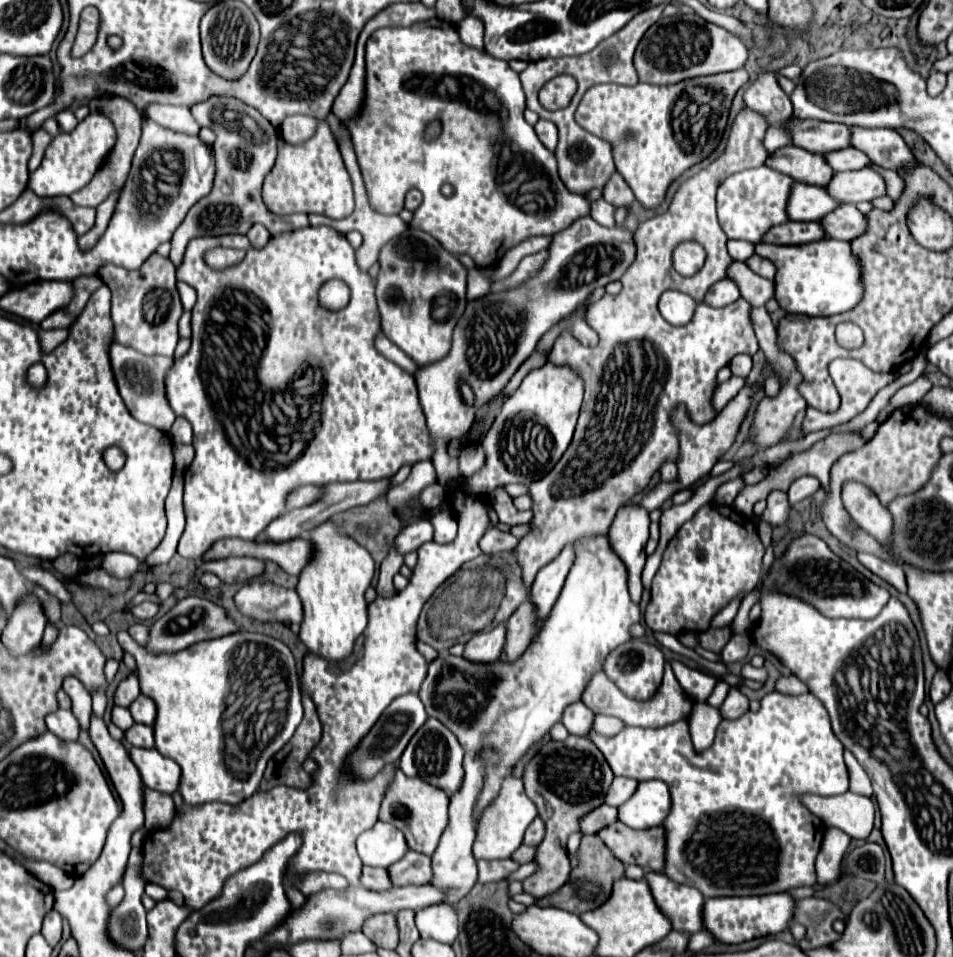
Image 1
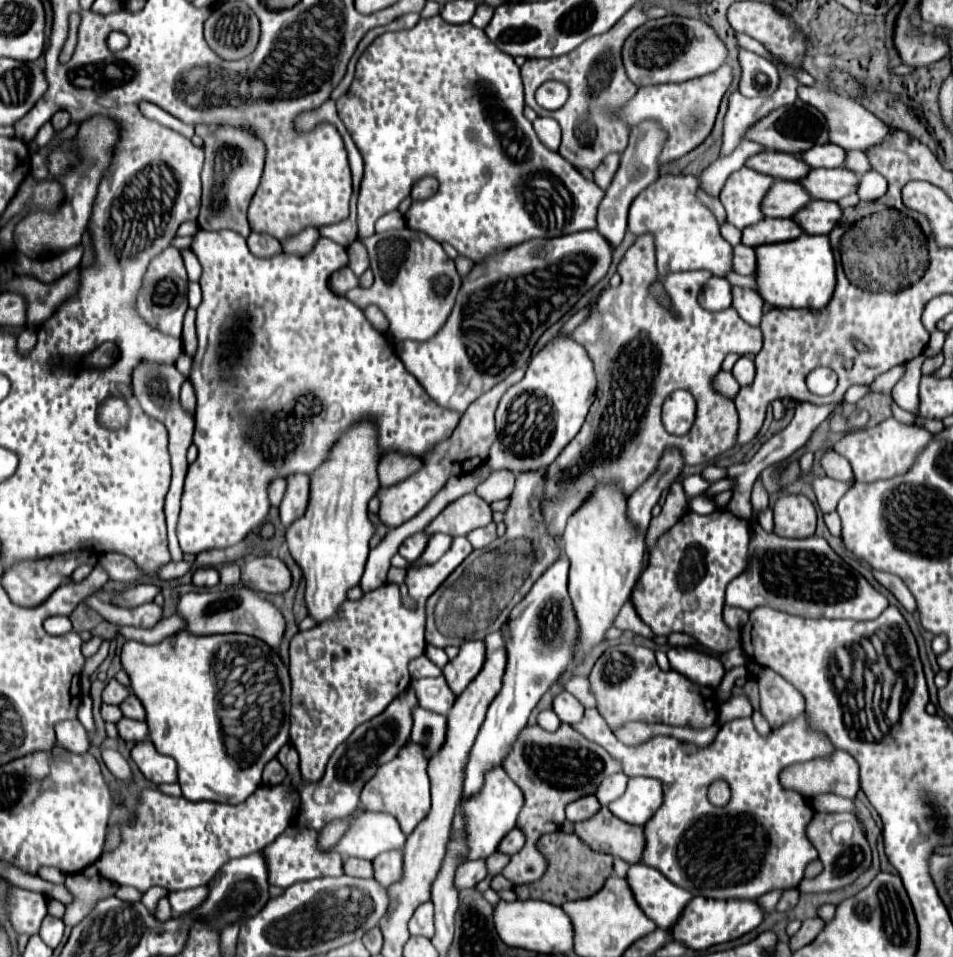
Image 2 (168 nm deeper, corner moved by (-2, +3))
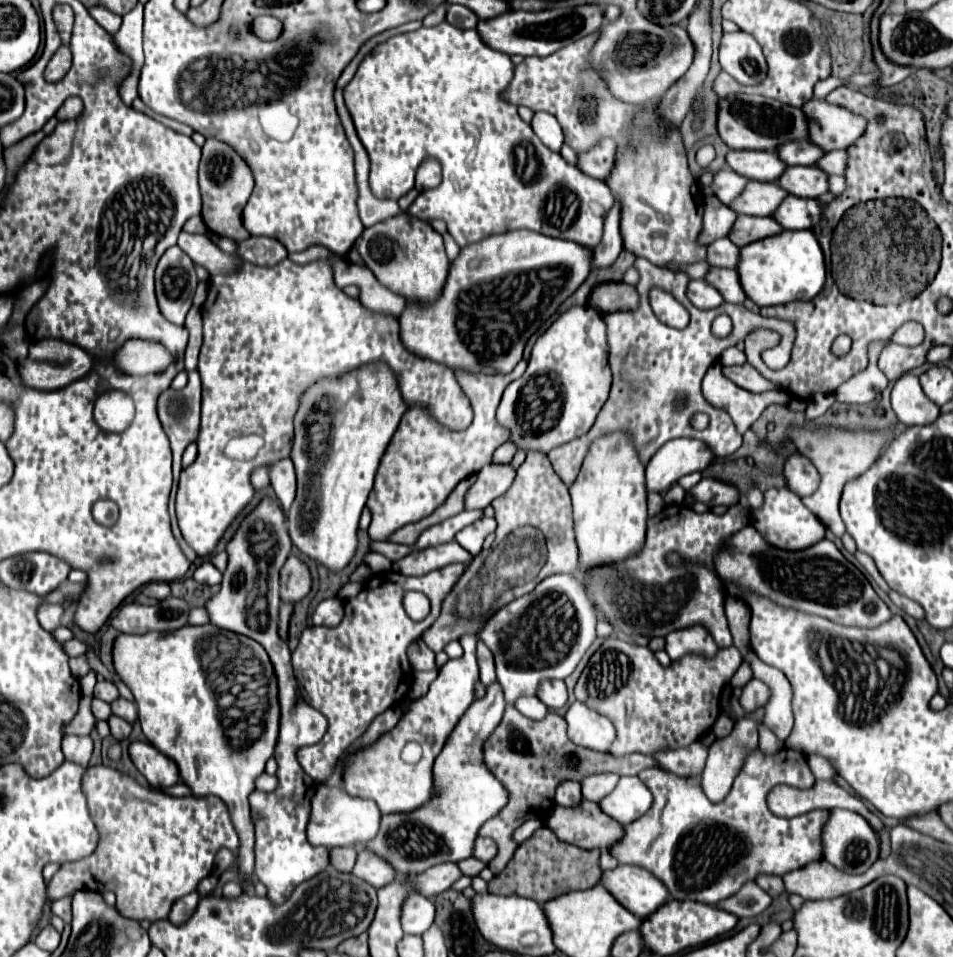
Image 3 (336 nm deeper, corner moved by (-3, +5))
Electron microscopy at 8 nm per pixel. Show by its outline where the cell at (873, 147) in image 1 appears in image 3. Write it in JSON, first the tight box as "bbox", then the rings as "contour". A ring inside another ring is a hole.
{"bbox":[802,99,866,153],"contour":[[[810,99],[802,111],[808,115],[810,141],[824,147],[826,153],[850,147],[866,129],[866,121],[860,115],[826,101]]]}

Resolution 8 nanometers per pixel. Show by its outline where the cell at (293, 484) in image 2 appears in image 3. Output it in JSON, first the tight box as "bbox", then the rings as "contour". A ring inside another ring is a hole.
{"bbox":[268,459,296,511],"contour":[[[282,459],[274,465],[270,465],[268,475],[270,475],[270,485],[272,485],[280,505],[288,511],[294,501],[294,495],[296,495],[296,475],[294,475],[292,461]]]}

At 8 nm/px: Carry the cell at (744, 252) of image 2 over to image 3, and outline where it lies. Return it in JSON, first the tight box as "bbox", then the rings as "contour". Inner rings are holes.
{"bbox":[708,239,740,269],"contour":[[[716,239],[708,245],[708,265],[716,267],[726,267],[726,269],[736,269],[736,263],[740,259],[740,249],[728,239]]]}

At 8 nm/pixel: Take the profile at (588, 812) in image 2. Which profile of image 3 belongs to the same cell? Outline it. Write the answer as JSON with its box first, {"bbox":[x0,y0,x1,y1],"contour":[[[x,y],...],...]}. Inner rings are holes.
{"bbox":[554,783,582,807],"contour":[[[560,783],[560,787],[556,789],[556,795],[554,795],[554,801],[558,805],[564,805],[564,807],[570,807],[570,805],[576,805],[578,801],[582,799],[582,793],[580,793],[580,783]]]}

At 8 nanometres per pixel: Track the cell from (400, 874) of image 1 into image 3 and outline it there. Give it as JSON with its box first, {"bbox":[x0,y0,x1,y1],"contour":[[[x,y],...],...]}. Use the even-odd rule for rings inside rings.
{"bbox":[354,851,396,889],"contour":[[[368,851],[358,853],[354,875],[364,879],[366,883],[372,883],[372,887],[376,887],[376,889],[380,889],[396,879],[396,871],[382,857],[368,853]]]}

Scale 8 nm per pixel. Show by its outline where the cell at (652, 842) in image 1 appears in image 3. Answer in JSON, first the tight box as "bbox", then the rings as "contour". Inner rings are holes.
{"bbox":[544,799,624,849],"contour":[[[582,799],[576,807],[554,805],[552,811],[548,811],[548,815],[544,817],[544,825],[550,831],[554,831],[554,835],[560,837],[564,843],[570,843],[582,849],[608,849],[612,843],[616,843],[624,835],[624,829],[618,821],[602,813],[598,803],[592,803],[586,799]]]}

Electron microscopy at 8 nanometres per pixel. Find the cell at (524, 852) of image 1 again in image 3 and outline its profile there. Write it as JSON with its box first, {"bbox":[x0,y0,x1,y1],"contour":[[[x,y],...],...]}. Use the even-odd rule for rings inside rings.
{"bbox":[456,859,486,877],"contour":[[[464,859],[464,861],[456,863],[456,865],[460,867],[460,871],[464,871],[466,877],[474,877],[474,875],[480,873],[482,867],[486,867],[486,865],[484,865],[482,861],[478,861],[478,859]]]}

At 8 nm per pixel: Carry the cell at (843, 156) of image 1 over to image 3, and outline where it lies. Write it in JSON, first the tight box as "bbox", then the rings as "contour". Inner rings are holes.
{"bbox":[776,141,824,165],"contour":[[[806,141],[786,143],[784,147],[780,147],[780,151],[776,151],[776,155],[780,155],[780,159],[784,159],[784,163],[788,165],[814,165],[824,155],[824,151],[814,143]]]}

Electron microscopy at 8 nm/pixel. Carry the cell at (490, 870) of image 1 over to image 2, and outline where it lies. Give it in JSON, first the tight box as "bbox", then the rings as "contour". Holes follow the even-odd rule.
{"bbox":[455,859,487,889],"contour":[[[485,859],[479,861],[467,861],[459,867],[457,875],[455,875],[455,885],[459,885],[459,889],[465,887],[475,887],[479,881],[483,881],[487,877],[487,865]]]}

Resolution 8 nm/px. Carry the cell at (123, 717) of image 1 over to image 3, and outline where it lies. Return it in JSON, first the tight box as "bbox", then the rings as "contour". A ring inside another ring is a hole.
{"bbox":[90,699,112,719],"contour":[[[92,699],[90,709],[92,709],[92,715],[94,715],[96,719],[108,719],[108,717],[112,715],[110,705],[108,705],[108,703],[104,703],[104,701],[100,701],[100,699]]]}

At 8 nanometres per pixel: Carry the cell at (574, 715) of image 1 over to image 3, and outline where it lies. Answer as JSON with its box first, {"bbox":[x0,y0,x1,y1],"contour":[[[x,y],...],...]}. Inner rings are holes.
{"bbox":[536,679,568,711],"contour":[[[548,679],[548,681],[540,683],[540,691],[536,691],[536,697],[552,711],[562,709],[568,703],[566,685],[564,685],[564,681],[556,681],[556,679]]]}

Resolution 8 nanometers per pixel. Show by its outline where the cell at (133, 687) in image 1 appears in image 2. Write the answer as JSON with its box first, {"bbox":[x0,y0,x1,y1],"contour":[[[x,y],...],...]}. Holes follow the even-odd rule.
{"bbox":[103,679,131,705],"contour":[[[111,679],[107,683],[107,687],[103,689],[103,703],[111,703],[111,705],[121,705],[121,701],[125,701],[131,695],[131,687],[121,685],[117,679]]]}

